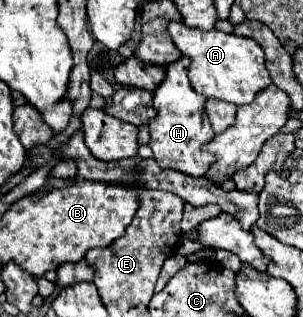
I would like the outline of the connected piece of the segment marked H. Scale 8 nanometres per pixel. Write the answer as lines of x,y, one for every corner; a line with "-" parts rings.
182,57
176,63
170,63
166,67
164,83
154,91
154,109
158,111
158,115
148,125
152,135
150,147
154,151
156,163
162,169
176,169
190,177
204,177
204,173
210,169
216,157
202,151
202,145
206,141
212,141
214,133
204,113
206,97
196,93
188,81
188,65
190,65
188,57

